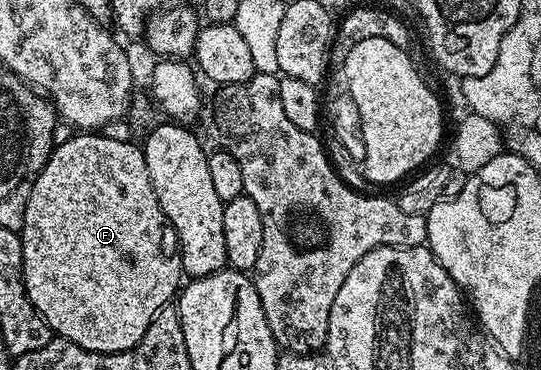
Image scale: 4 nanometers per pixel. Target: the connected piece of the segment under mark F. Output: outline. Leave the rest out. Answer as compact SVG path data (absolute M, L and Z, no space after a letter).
M78 132L75 138L66 138L57 143L50 159L44 168L34 175L30 182L28 204L24 208L24 224L21 228L22 236L22 275L24 288L28 292L28 300L44 316L51 330L57 337L68 340L85 350L100 352L101 354L115 354L124 352L135 346L148 332L148 324L160 312L162 306L167 305L179 293L184 282L182 273L182 252L177 245L162 246L162 226L164 219L162 209L156 200L156 192L152 188L152 180L148 176L146 152L141 145L134 142L125 142L122 138L105 138L102 132Z

